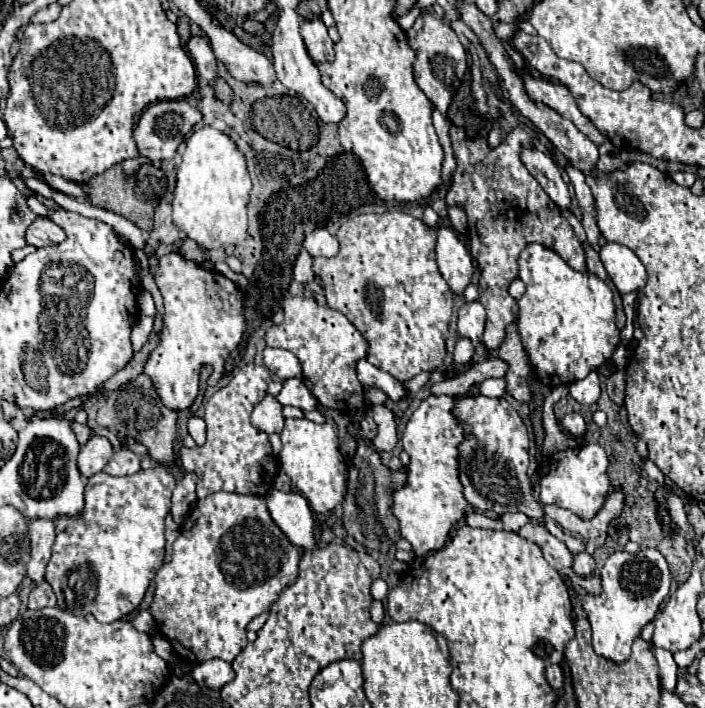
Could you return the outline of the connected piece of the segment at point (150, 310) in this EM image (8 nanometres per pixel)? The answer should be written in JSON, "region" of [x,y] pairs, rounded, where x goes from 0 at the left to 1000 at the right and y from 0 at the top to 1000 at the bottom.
{"region":[[[203,410],[200,418],[197,418],[197,438],[200,438],[200,444],[206,444],[206,446],[220,446],[220,444],[223,444],[220,427],[217,427],[217,421],[214,421],[214,415],[211,415],[209,410]]]}

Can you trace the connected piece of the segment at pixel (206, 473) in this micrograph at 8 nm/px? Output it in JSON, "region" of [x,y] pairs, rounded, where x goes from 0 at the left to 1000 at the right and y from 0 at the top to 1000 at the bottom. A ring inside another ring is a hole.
{"region":[[[348,514],[328,540],[308,551],[291,571],[294,621],[288,630],[257,633],[254,647],[265,667],[279,672],[279,703],[296,701],[302,695],[336,695],[336,698],[365,698],[379,701],[387,689],[387,678],[396,669],[393,647],[382,627],[382,616],[362,605],[353,593],[359,576],[379,559],[379,545],[384,528],[367,514]]]}

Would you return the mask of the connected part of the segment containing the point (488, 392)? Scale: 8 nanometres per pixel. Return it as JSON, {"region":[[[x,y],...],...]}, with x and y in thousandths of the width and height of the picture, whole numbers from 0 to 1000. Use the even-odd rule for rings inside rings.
{"region":[[[696,534],[696,537],[691,537],[688,542],[679,545],[679,554],[685,559],[694,559],[694,562],[711,562],[713,559],[713,537]]]}

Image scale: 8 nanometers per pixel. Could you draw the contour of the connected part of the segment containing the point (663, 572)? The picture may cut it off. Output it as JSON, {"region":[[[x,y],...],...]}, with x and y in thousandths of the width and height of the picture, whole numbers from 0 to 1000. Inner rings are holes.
{"region":[[[909,774],[904,782],[872,780],[861,788],[852,802],[855,836],[850,842],[838,842],[833,836],[821,836],[827,842],[827,859],[841,887],[841,915],[850,927],[870,932],[875,938],[887,935],[895,924],[898,904],[909,895],[909,887],[929,873],[938,850],[949,839],[952,808],[940,782],[929,774]]]}

